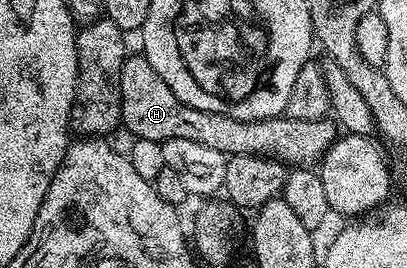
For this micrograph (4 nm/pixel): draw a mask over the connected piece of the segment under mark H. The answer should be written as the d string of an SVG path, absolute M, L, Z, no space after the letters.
M142 53L128 54L121 69L121 113L122 126L128 127L134 138L145 141L157 141L163 144L167 139L181 141L197 141L197 145L209 145L209 149L217 149L217 153L225 156L262 155L268 160L284 159L292 168L315 165L337 138L337 127L330 118L324 117L313 121L300 119L258 119L257 121L241 121L237 117L229 117L225 113L209 113L201 109L193 109L185 105L165 85L161 73L149 65L146 55Z

